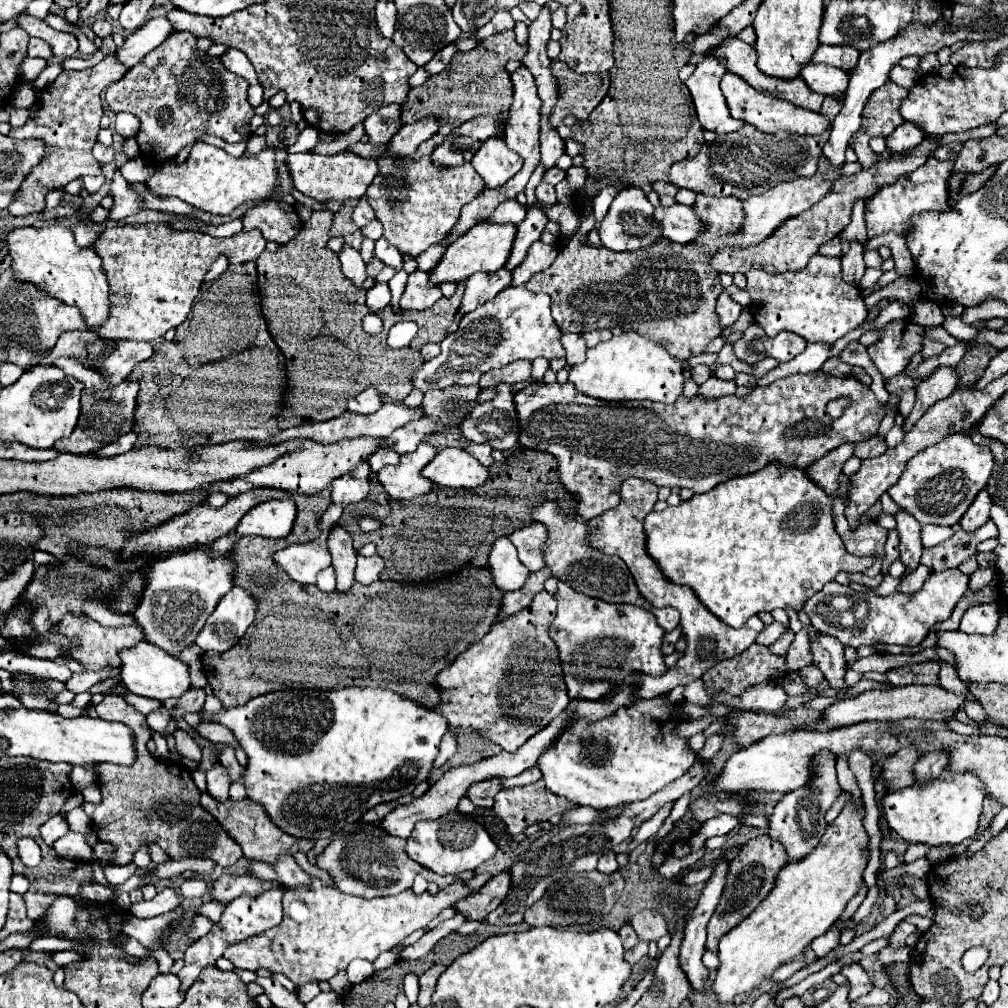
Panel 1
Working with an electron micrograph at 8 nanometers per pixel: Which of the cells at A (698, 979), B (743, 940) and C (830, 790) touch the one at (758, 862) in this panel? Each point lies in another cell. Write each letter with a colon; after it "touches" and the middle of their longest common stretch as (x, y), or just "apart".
A: touches (716, 905)
B: touches (752, 911)
C: touches (779, 843)

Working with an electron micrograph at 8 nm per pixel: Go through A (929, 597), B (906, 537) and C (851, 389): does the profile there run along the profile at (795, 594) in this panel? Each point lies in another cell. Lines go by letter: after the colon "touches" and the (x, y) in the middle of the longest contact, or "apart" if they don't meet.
A: touches (816, 593)
B: apart
C: touches (752, 473)

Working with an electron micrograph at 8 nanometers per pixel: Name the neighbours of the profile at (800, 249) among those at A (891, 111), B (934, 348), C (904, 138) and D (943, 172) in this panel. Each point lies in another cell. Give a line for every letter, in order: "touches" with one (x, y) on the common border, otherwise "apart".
A: touches (873, 164)
B: apart
C: touches (917, 145)
D: touches (898, 177)

